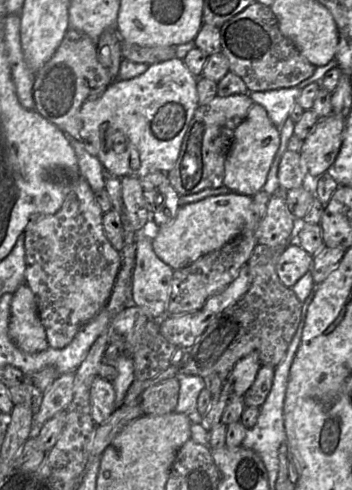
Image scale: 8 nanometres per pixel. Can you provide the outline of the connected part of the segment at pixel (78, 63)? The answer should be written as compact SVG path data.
M68 29L54 55L34 74L32 88L34 110L57 126L65 135L82 140L80 110L83 103L99 96L112 82L109 72L98 60L96 42L80 31Z

